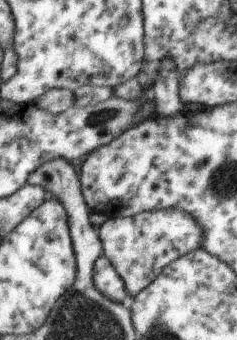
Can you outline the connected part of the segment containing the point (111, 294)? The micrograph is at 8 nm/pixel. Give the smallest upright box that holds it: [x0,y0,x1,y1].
[92,255,132,305]

